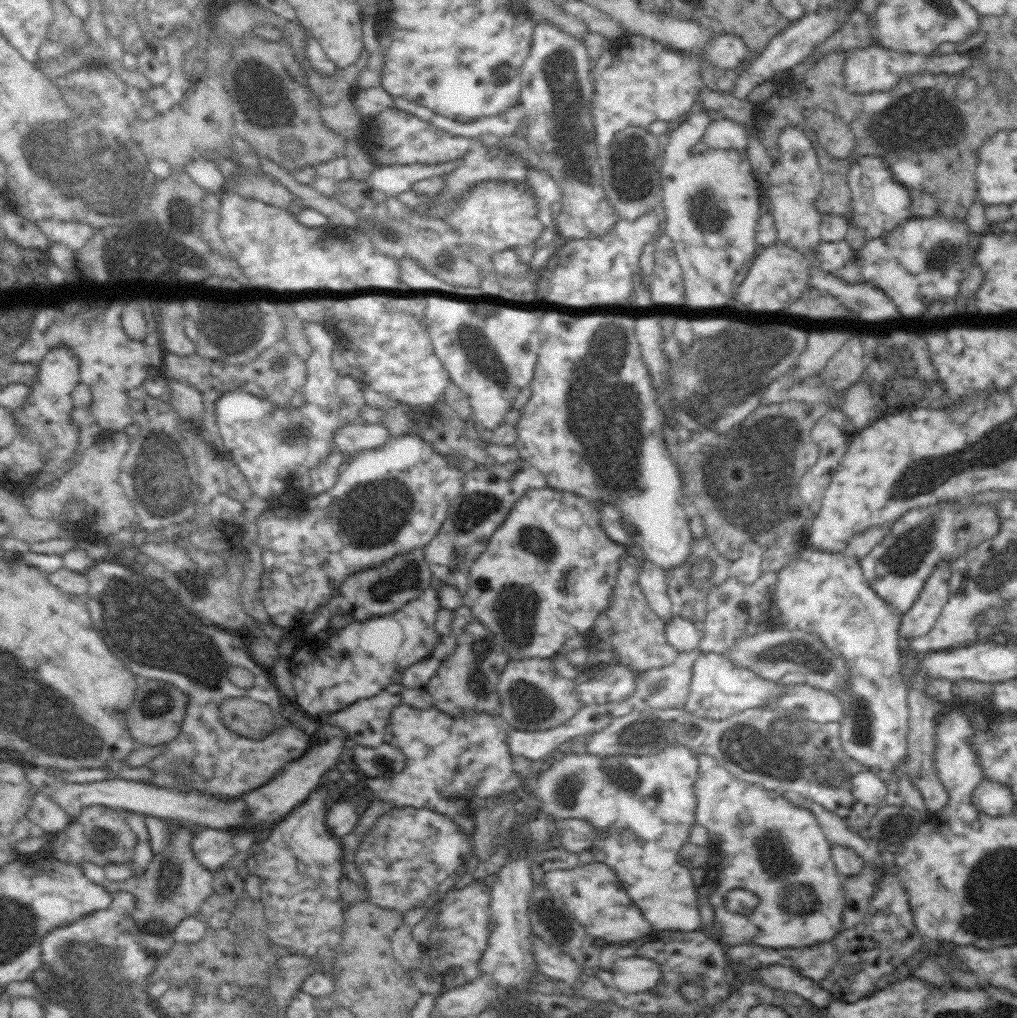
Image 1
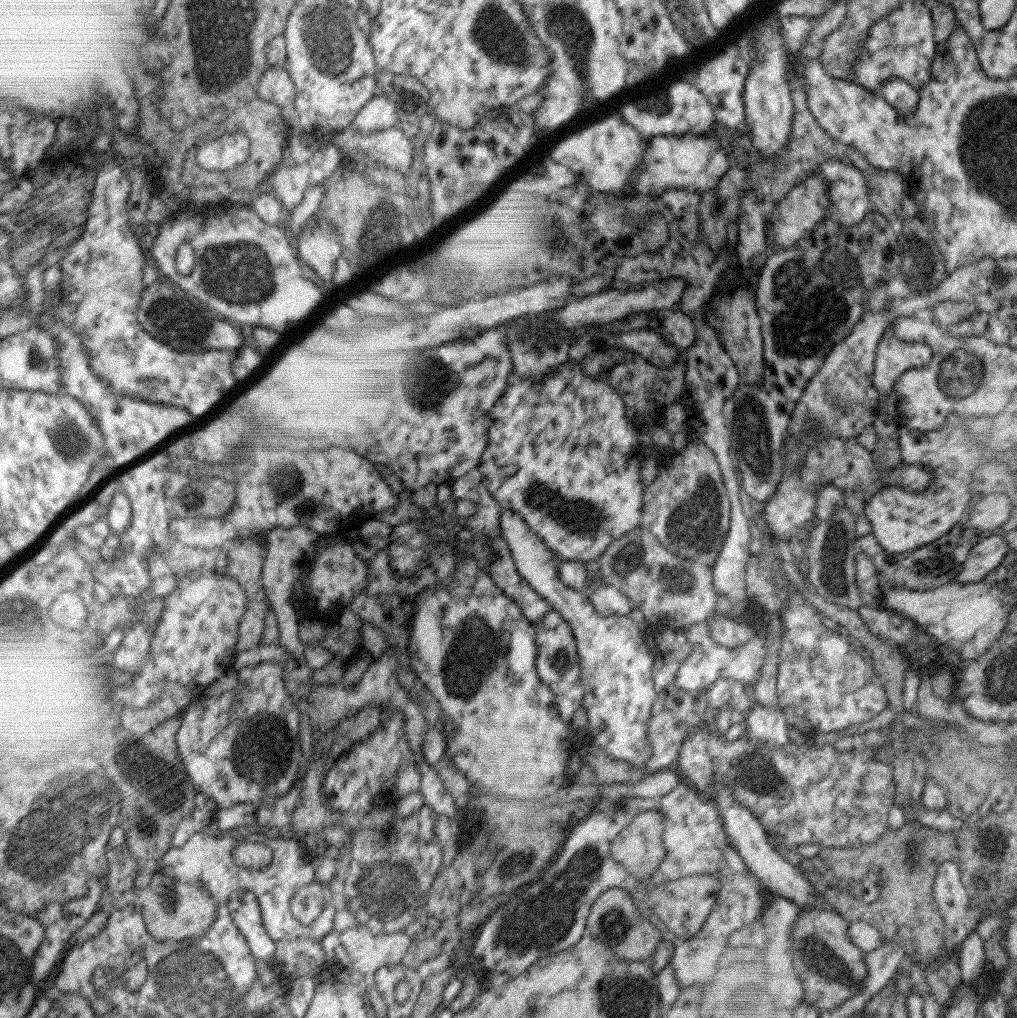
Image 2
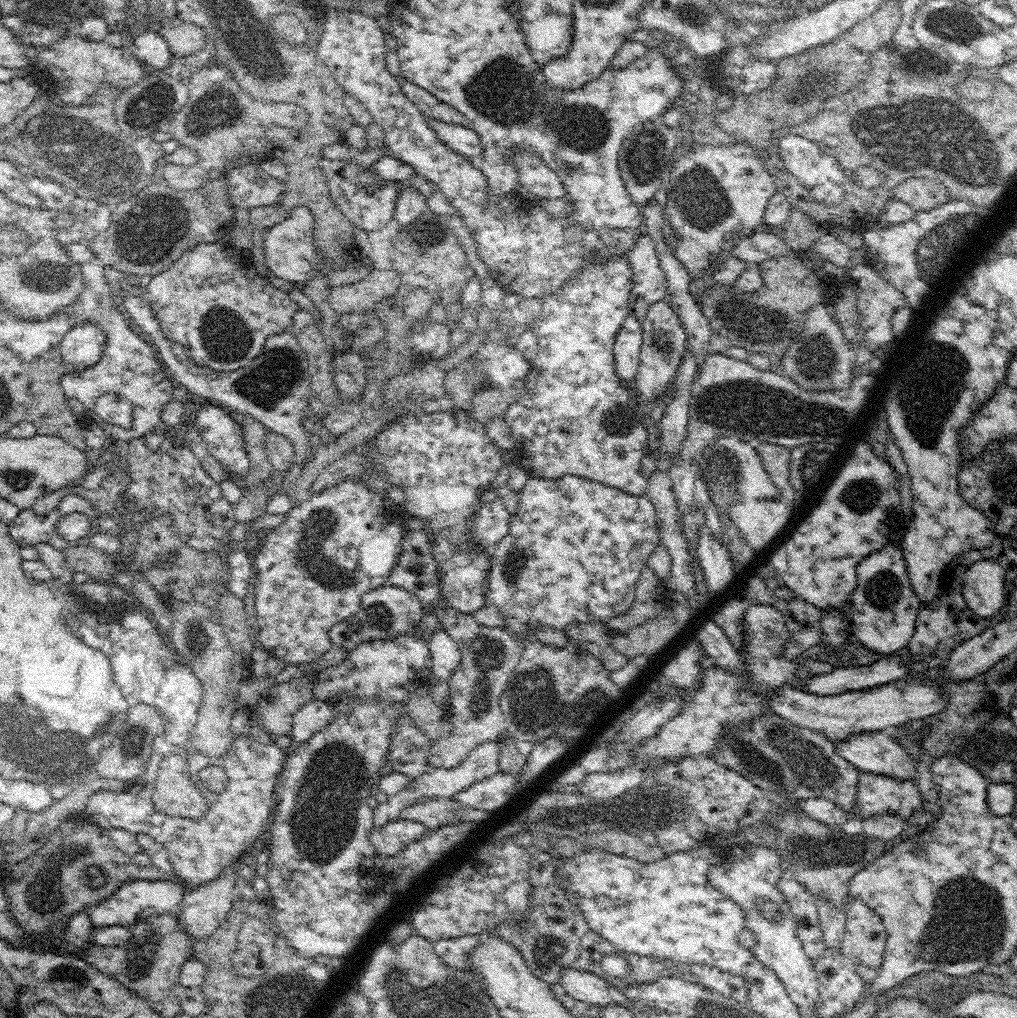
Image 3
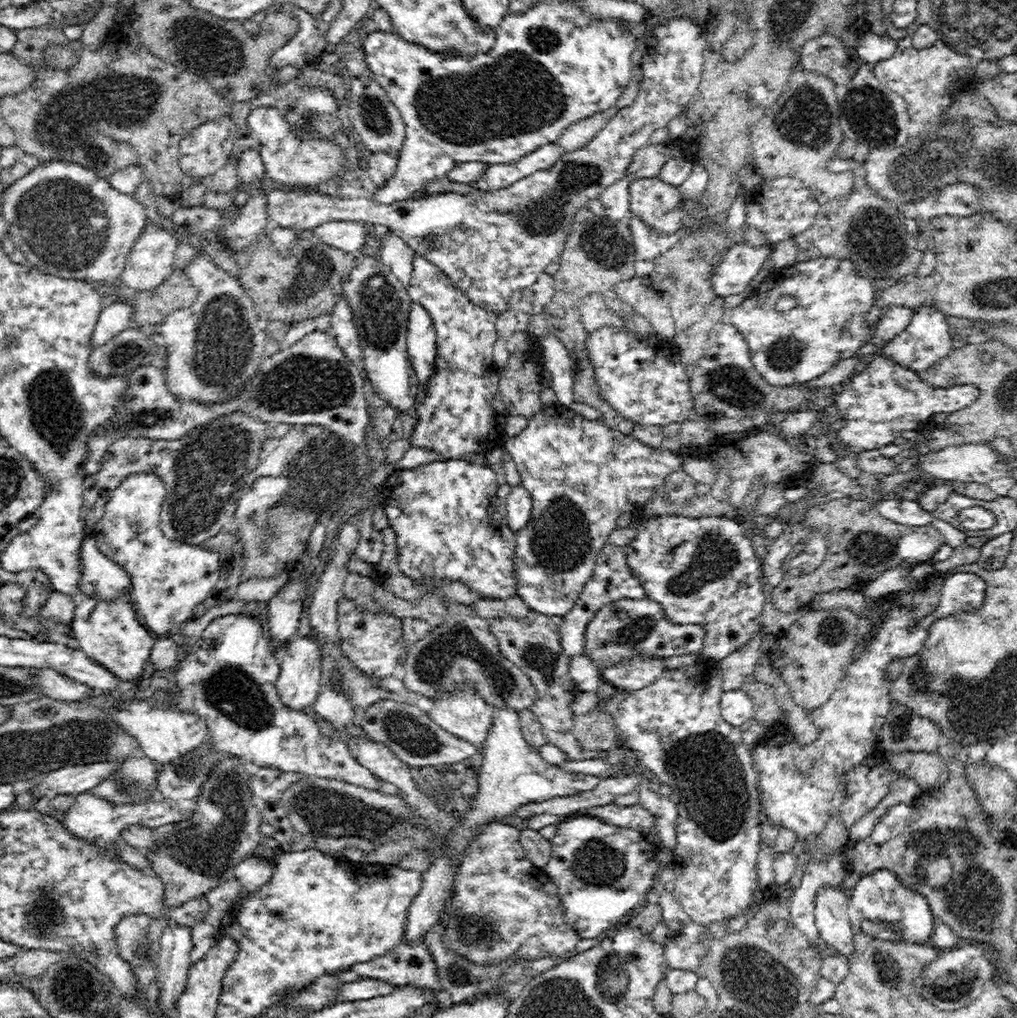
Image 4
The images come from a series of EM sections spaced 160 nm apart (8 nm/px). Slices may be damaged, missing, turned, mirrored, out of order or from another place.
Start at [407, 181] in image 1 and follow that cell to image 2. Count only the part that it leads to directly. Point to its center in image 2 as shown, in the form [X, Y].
[135, 429]

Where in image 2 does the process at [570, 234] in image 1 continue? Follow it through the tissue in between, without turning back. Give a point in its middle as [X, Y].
[28, 359]

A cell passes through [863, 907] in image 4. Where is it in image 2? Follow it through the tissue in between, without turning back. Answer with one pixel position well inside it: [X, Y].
[779, 916]

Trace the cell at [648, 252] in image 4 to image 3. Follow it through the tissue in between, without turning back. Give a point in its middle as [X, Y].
[348, 183]

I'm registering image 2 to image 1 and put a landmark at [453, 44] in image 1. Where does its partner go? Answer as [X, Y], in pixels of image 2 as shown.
[2, 457]

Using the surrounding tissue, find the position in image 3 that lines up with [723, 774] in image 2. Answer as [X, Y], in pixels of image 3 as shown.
[314, 799]

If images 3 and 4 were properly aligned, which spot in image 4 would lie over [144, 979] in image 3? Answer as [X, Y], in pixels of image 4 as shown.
[873, 969]

